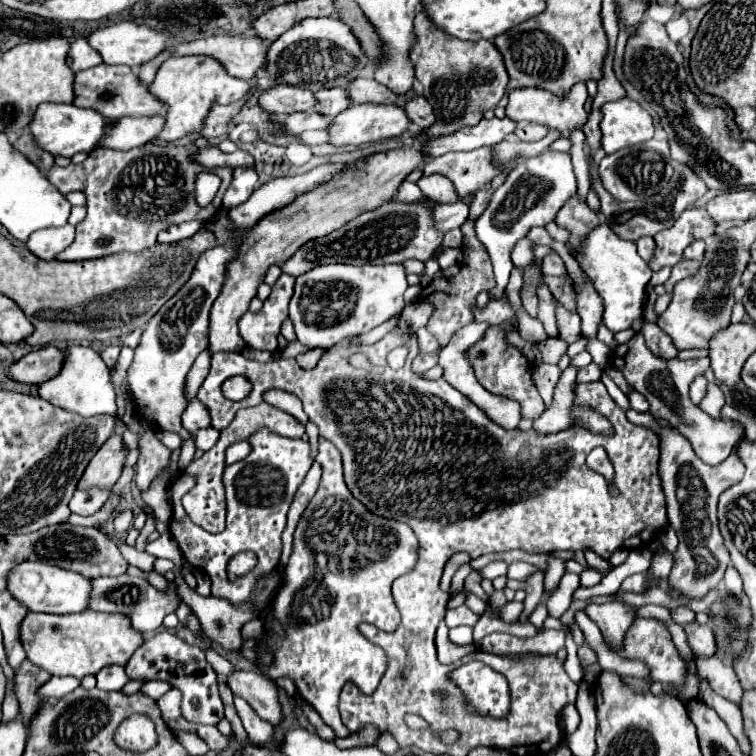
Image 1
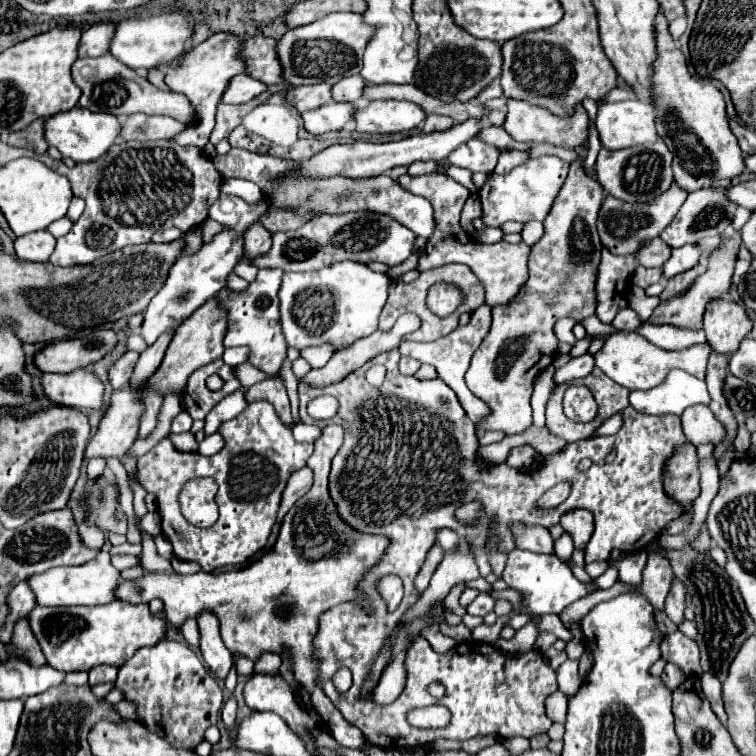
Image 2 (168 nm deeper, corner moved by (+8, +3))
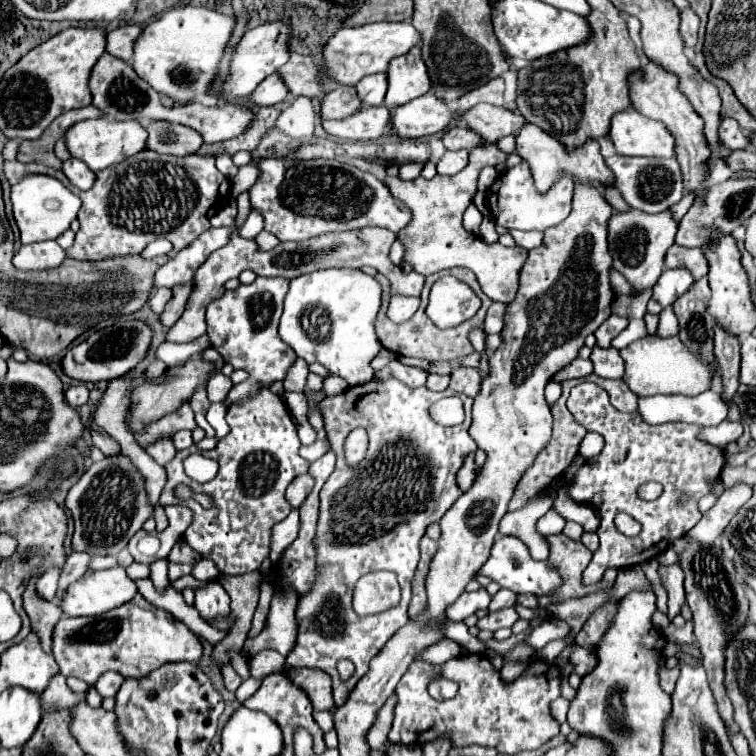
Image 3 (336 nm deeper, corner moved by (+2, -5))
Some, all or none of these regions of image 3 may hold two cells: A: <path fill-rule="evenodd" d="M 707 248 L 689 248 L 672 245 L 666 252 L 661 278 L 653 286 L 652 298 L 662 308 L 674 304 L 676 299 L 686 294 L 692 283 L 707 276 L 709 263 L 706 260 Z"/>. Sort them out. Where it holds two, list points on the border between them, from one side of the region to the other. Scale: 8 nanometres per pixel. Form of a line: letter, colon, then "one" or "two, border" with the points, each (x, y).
A: two, border (665, 268), (682, 267), (687, 269), (695, 279)

